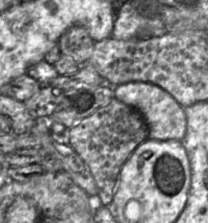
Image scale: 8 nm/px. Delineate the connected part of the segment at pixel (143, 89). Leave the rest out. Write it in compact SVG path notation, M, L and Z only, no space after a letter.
M128 82L112 86L113 97L137 110L144 118L148 139L183 141L187 131L184 108L164 89L146 82Z

